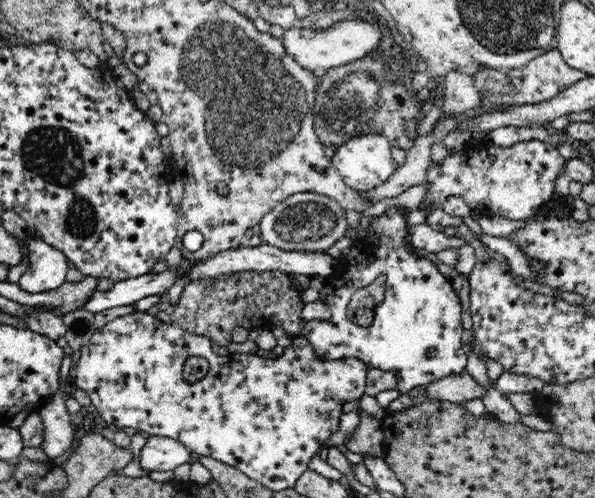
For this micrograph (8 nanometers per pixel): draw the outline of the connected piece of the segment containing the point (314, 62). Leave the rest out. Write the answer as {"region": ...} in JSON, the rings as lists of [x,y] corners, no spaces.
{"region":[[[377,17],[375,21],[372,22],[370,20],[370,22],[368,22],[364,21],[362,18],[358,18],[355,20],[341,21],[327,29],[311,28],[310,26],[293,26],[291,29],[284,31],[282,45],[284,45],[286,53],[292,55],[294,61],[306,70],[314,72],[318,69],[331,69],[337,66],[346,65],[349,62],[354,62],[355,60],[362,58],[362,56],[366,56],[368,52],[372,52],[372,50],[380,44],[383,37],[382,27],[376,25],[379,23],[379,20],[380,19]]]}

